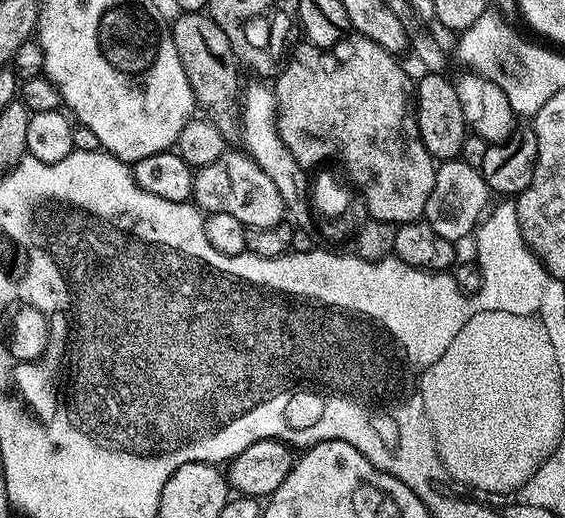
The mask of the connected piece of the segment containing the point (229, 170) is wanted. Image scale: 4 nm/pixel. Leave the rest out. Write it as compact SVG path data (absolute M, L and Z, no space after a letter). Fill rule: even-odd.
M227 150L223 156L216 158L216 162L197 169L192 200L203 213L219 212L240 218L247 229L276 226L283 223L286 216L286 207L276 182L268 178L258 163L242 150Z

